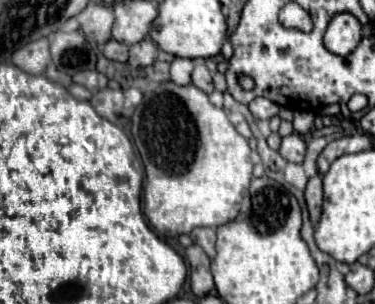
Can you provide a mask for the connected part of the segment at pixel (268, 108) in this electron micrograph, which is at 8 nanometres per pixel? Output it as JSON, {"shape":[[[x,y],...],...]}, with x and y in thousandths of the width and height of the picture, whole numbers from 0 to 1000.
{"shape":[[[680,322],[669,342],[664,342],[664,362],[680,388],[696,388],[696,395],[717,395],[723,382],[739,382],[744,375],[744,349],[728,342],[723,329],[712,322]]]}

